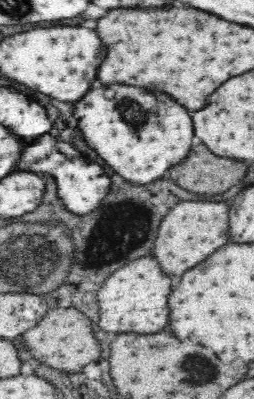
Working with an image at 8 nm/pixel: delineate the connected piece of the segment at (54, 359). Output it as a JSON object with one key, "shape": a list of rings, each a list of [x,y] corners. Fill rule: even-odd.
{"shape":[[[71,305],[46,310],[36,325],[20,334],[20,339],[33,359],[62,372],[80,371],[86,363],[96,361],[100,355],[88,319]]]}

